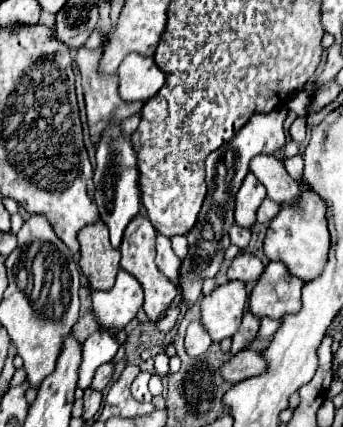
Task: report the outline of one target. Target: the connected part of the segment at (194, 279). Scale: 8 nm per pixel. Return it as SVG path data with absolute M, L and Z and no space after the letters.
M276 108L268 114L252 114L250 122L244 124L230 142L226 142L224 146L220 146L206 158L208 194L206 194L196 226L188 232L190 252L188 252L188 258L182 262L182 270L180 270L180 290L188 306L200 298L202 280L216 276L224 260L224 250L230 246L230 242L222 242L222 236L226 236L228 226L234 224L232 220L234 198L244 176L248 174L248 162L258 154L278 154L284 148L286 134L284 134L282 122L286 118L286 112L288 112L286 108Z

